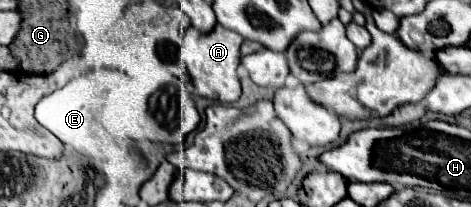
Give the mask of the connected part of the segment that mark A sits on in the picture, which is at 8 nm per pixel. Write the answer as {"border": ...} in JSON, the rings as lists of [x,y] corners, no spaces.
{"border":[[[216,24],[210,32],[200,32],[194,26],[188,26],[182,38],[180,54],[186,72],[190,74],[196,92],[210,100],[220,102],[236,102],[242,94],[240,78],[238,78],[238,64],[240,64],[240,44],[242,36]]]}

